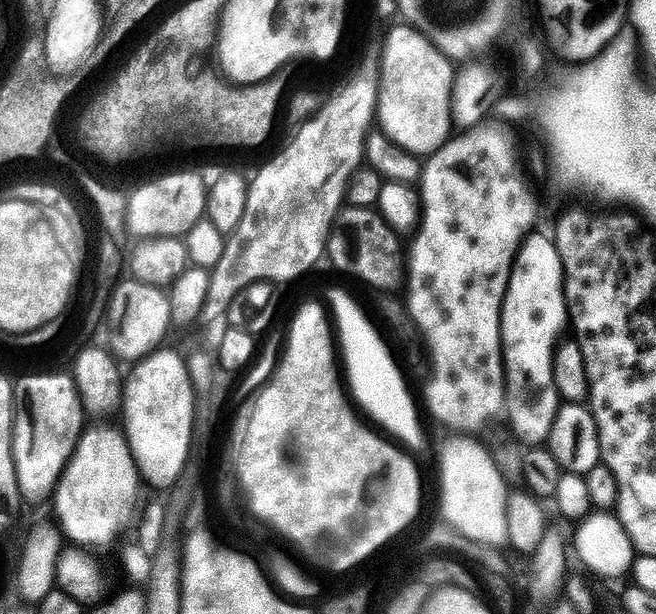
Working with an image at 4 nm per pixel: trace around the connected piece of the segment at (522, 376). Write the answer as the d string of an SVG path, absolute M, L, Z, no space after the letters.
M533 234L525 240L516 256L502 312L504 377L508 379L510 424L512 420L513 428L528 446L540 446L549 439L562 405L562 399L555 386L554 364L556 350L565 339L564 331L567 333L569 328L568 299L564 293L564 263L556 249L556 241L551 235Z

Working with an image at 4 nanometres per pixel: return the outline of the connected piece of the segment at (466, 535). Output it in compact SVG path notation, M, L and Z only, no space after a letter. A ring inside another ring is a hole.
M452 434L440 448L440 504L444 507L443 518L446 524L459 533L465 541L473 540L476 544L485 544L488 548L496 548L508 544L508 497L506 477L500 470L495 455L491 456L482 445L476 444L473 437Z

